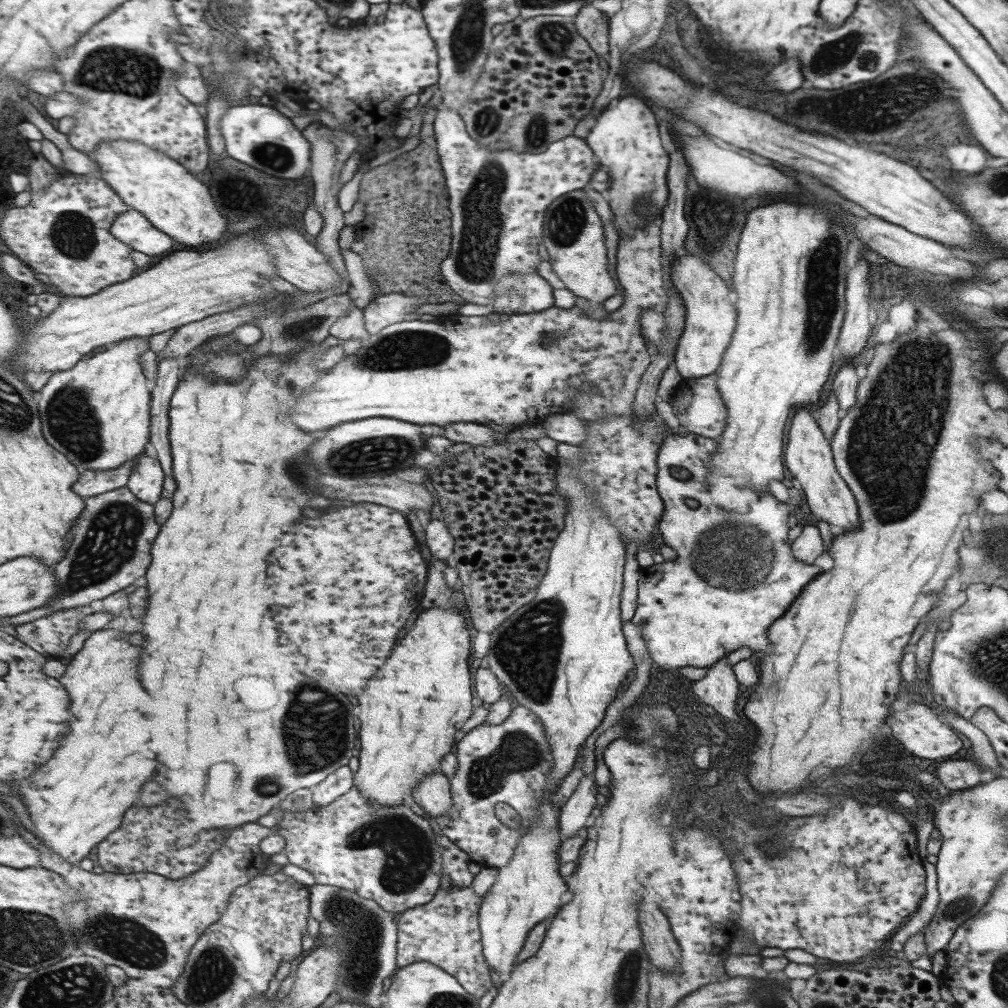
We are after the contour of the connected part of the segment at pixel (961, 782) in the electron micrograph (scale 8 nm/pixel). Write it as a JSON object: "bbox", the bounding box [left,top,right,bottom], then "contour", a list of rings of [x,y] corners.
{"bbox":[932,759,980,791],"contour":[[[948,759],[932,771],[949,790],[966,791],[980,782],[980,768],[976,760]]]}

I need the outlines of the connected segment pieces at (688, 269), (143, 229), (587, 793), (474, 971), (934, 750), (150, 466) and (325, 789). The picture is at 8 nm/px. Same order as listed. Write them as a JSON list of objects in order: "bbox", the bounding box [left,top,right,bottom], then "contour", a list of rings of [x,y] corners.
[{"bbox":[671,253,738,378],"contour":[[[687,253],[672,262],[671,284],[684,299],[685,324],[675,350],[675,362],[683,378],[702,378],[715,373],[736,329],[738,310],[728,302],[728,288],[702,259]]]},{"bbox":[111,209,176,256],"contour":[[[135,209],[121,215],[111,232],[133,249],[136,248],[134,251],[145,252],[150,256],[166,254],[176,246],[174,237],[156,228],[142,212]]]},{"bbox":[559,774,598,838],"contour":[[[593,774],[584,776],[575,794],[560,809],[559,827],[563,838],[572,837],[578,830],[587,828],[593,817],[598,788]]]},{"bbox":[399,886,493,999],"contour":[[[450,886],[448,891],[439,889],[432,902],[404,911],[399,920],[399,958],[401,967],[425,961],[446,969],[457,977],[460,984],[479,999],[488,988],[493,986],[490,980],[487,960],[482,956],[480,933],[483,933],[479,915],[483,908],[484,896],[478,896],[470,887]]]},{"bbox":[888,703,962,758],"contour":[[[912,703],[906,710],[892,712],[892,720],[888,720],[888,726],[892,730],[892,736],[904,744],[904,747],[920,758],[944,758],[951,757],[962,748],[962,740],[956,736],[952,727],[940,722],[940,718],[924,704]]]},{"bbox":[128,454,167,505],"contour":[[[144,454],[136,459],[138,466],[134,468],[128,486],[140,497],[140,500],[155,505],[163,498],[167,472],[159,457]]]},{"bbox":[313,766,356,806],"contour":[[[343,766],[332,773],[322,784],[313,788],[314,802],[317,806],[328,806],[343,798],[355,787],[356,773],[350,766]]]}]

